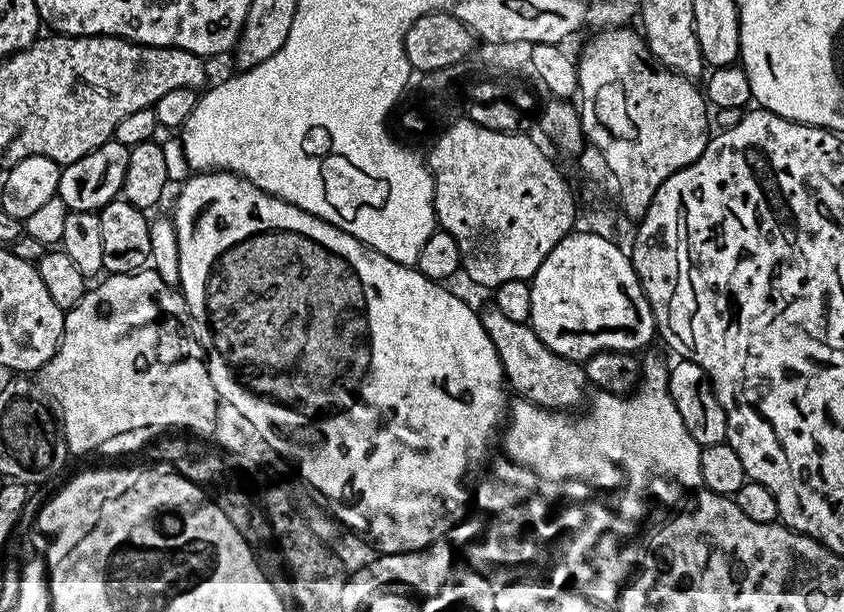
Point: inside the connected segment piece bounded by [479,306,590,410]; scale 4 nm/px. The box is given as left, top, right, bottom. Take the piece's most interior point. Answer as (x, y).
(533, 370)

